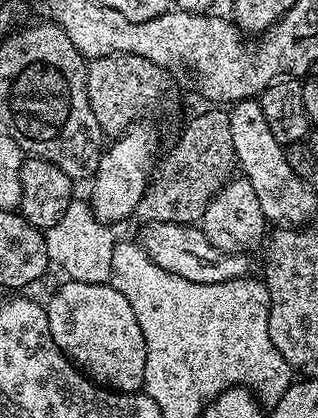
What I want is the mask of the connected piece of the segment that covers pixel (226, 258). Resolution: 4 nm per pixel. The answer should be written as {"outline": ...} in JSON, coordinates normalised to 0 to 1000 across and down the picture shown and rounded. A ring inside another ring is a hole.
{"outline":[[[484,531],[443,543],[434,581],[456,608],[509,646],[535,646],[535,656],[560,656],[560,665],[585,665],[597,675],[670,679],[714,670],[752,670],[777,663],[780,612],[748,603],[686,598],[648,569],[638,543],[560,531]]]}

